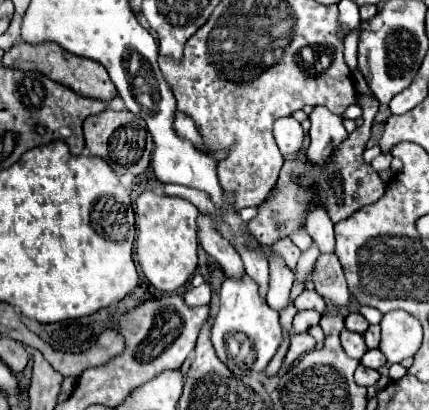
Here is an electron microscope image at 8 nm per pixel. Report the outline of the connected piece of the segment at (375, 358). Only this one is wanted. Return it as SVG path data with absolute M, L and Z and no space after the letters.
M368 350L368 352L362 356L360 364L366 366L366 368L376 368L376 370L378 370L380 366L386 364L386 358L384 358L384 354L382 354L380 350Z

